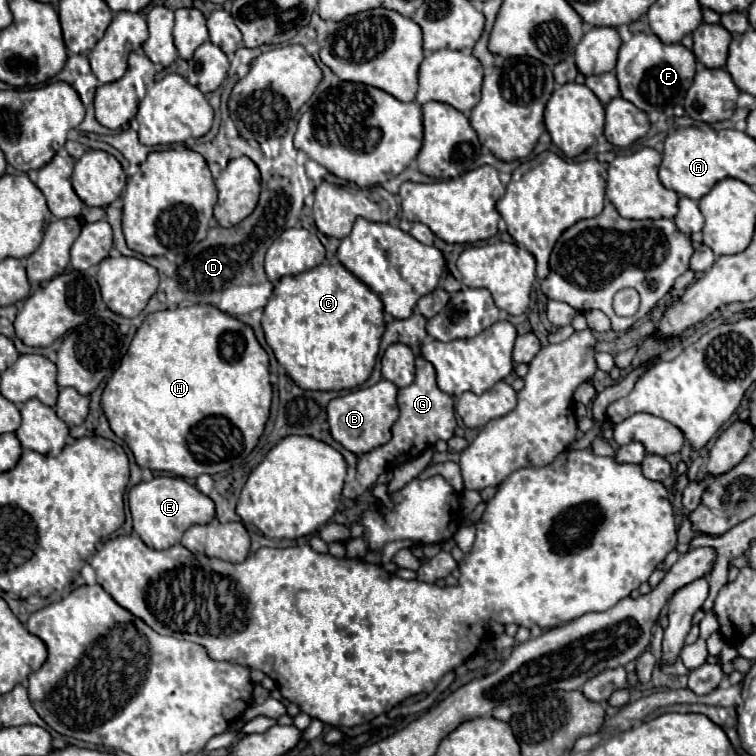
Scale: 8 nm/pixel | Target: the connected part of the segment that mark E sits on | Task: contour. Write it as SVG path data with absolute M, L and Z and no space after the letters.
M155 476L151 482L139 482L129 490L129 510L133 516L133 530L139 534L139 538L153 550L165 550L177 544L183 536L183 532L193 524L209 524L215 518L215 504L209 496L199 492L193 484L185 482L183 478L175 476Z

